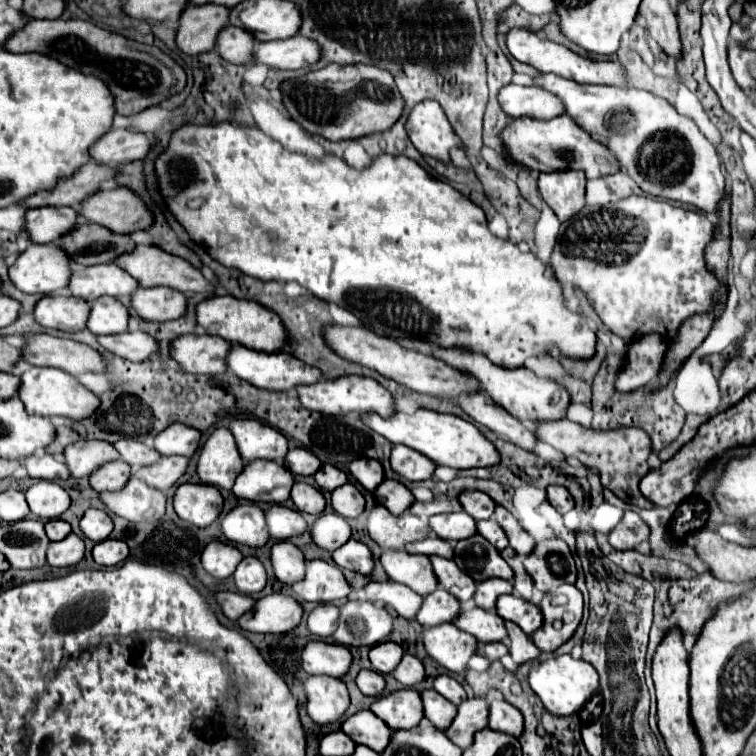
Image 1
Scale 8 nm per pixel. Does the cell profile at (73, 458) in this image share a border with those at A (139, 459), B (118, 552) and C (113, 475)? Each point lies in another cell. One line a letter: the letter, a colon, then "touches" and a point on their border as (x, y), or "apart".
A: touches (116, 450)
B: apart
C: touches (103, 464)

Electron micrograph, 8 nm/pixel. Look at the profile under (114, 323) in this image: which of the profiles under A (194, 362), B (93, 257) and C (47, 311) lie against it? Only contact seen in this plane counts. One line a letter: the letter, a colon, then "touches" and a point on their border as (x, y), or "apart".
A: apart
B: apart
C: touches (89, 315)

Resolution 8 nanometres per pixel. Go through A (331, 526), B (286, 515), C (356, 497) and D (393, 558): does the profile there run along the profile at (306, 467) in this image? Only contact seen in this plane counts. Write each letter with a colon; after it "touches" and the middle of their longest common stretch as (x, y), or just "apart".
A: apart
B: apart
C: apart
D: apart

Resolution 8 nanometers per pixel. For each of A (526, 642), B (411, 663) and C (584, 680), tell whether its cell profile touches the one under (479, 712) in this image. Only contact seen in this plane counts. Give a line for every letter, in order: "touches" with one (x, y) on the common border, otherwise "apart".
A: apart
B: apart
C: apart

